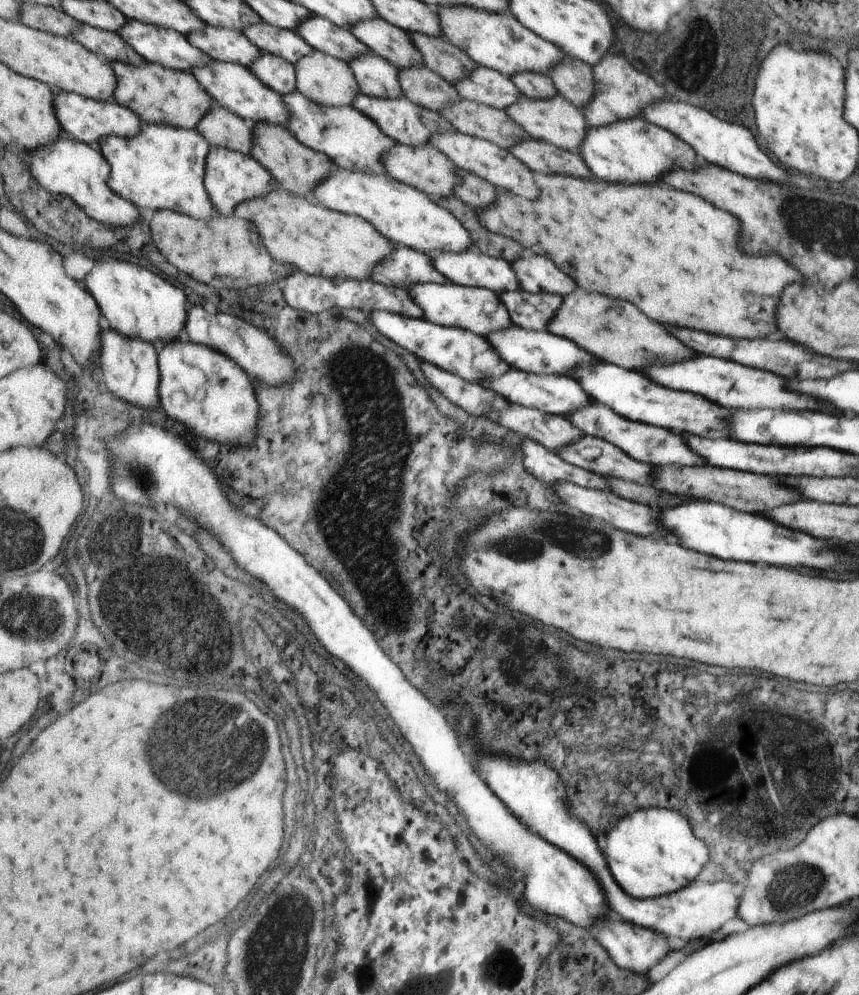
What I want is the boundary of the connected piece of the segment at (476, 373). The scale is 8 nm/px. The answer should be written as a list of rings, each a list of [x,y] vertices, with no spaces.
[[[374,310],[370,314],[375,330],[378,330],[382,336],[411,351],[422,362],[429,362],[432,366],[439,366],[442,370],[460,375],[460,378],[468,382],[480,384],[490,378],[500,378],[512,370],[486,337],[474,334],[472,331],[437,325],[426,318],[408,318],[391,312]]]

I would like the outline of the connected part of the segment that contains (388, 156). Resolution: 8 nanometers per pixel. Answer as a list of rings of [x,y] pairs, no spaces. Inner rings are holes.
[[[396,143],[392,150],[384,153],[384,163],[387,166],[386,173],[398,182],[406,186],[416,187],[416,190],[424,191],[433,200],[444,200],[455,196],[455,191],[463,184],[463,176],[455,163],[442,154],[430,143],[426,146],[404,146]]]

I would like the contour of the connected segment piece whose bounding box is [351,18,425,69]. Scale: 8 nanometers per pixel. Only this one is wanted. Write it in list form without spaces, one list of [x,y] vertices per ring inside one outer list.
[[[384,19],[363,20],[351,30],[373,53],[388,59],[395,67],[425,66],[423,52],[415,46],[411,34]]]

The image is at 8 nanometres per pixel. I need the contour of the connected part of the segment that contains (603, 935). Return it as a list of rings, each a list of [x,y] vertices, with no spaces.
[[[613,913],[600,918],[600,922],[596,922],[596,926],[592,926],[590,933],[603,945],[610,954],[610,958],[618,966],[634,970],[638,974],[648,974],[652,966],[656,966],[670,952],[668,942],[672,942],[657,931],[626,922],[623,918],[613,915]]]

